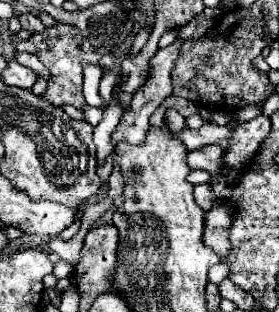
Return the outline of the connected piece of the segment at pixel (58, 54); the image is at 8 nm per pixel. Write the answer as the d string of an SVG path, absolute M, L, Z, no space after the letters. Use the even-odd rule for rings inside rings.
M56 21L52 27L46 27L42 33L34 33L28 41L20 41L16 45L16 49L36 55L50 69L50 81L48 81L46 93L42 93L42 99L50 101L50 105L60 107L60 109L64 105L82 109L86 105L84 95L82 95L82 65L84 63L98 65L98 61L106 53L118 51L118 49L104 49L104 47L90 45L90 41L86 41L86 37L82 37L82 33L78 33L76 25L62 23L62 21Z

